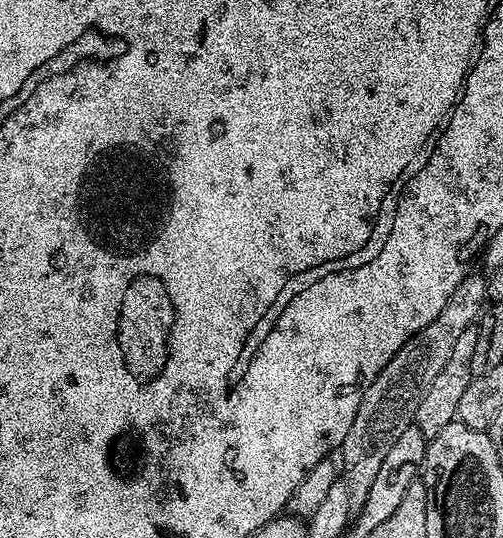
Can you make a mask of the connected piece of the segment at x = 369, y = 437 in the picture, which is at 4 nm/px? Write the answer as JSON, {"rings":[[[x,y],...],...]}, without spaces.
{"rings":[[[469,273],[453,289],[453,297],[445,301],[445,309],[418,331],[393,358],[381,369],[377,378],[367,385],[363,400],[357,409],[357,417],[353,417],[353,425],[349,425],[349,433],[341,448],[341,478],[349,489],[349,501],[352,508],[358,509],[365,505],[369,497],[369,489],[373,481],[377,481],[377,473],[381,473],[381,465],[385,465],[385,457],[397,437],[405,433],[405,429],[413,426],[417,405],[421,405],[421,397],[433,385],[433,380],[449,361],[453,354],[453,345],[457,337],[465,329],[469,329],[478,320],[484,310],[487,298],[487,281],[481,274]]]}

